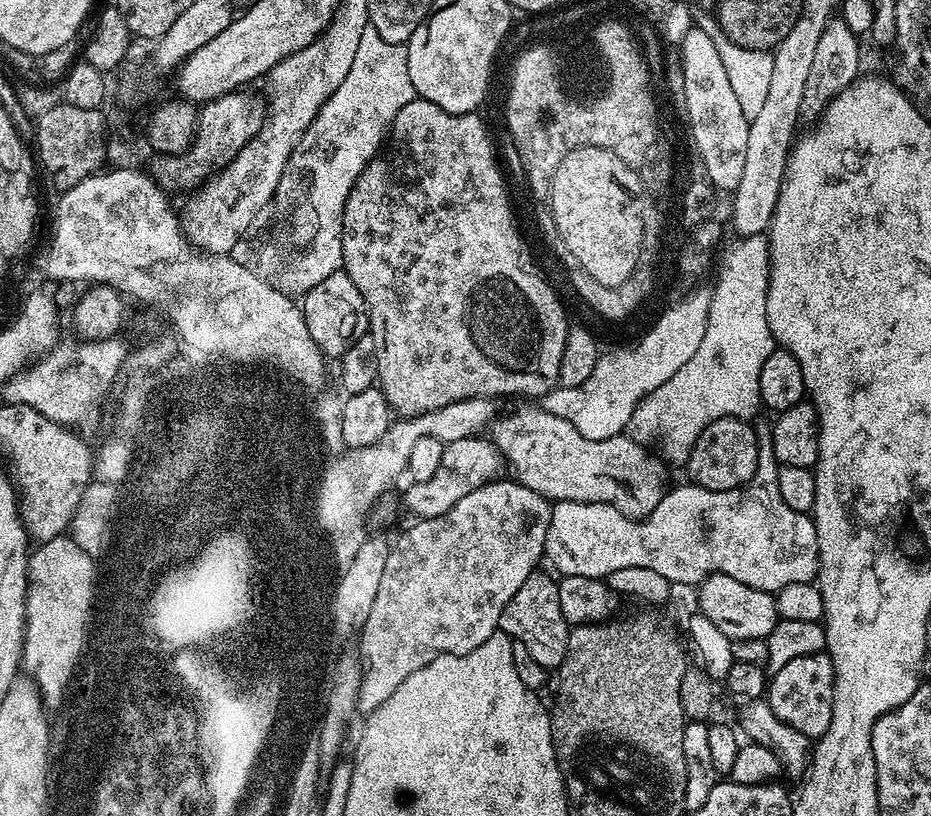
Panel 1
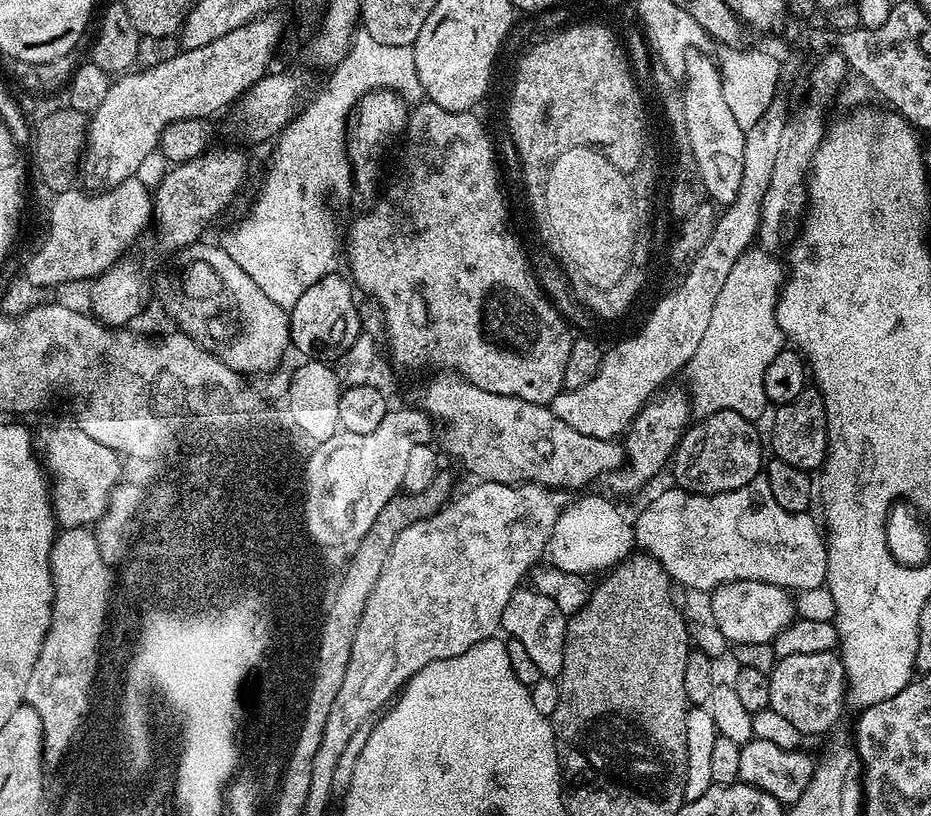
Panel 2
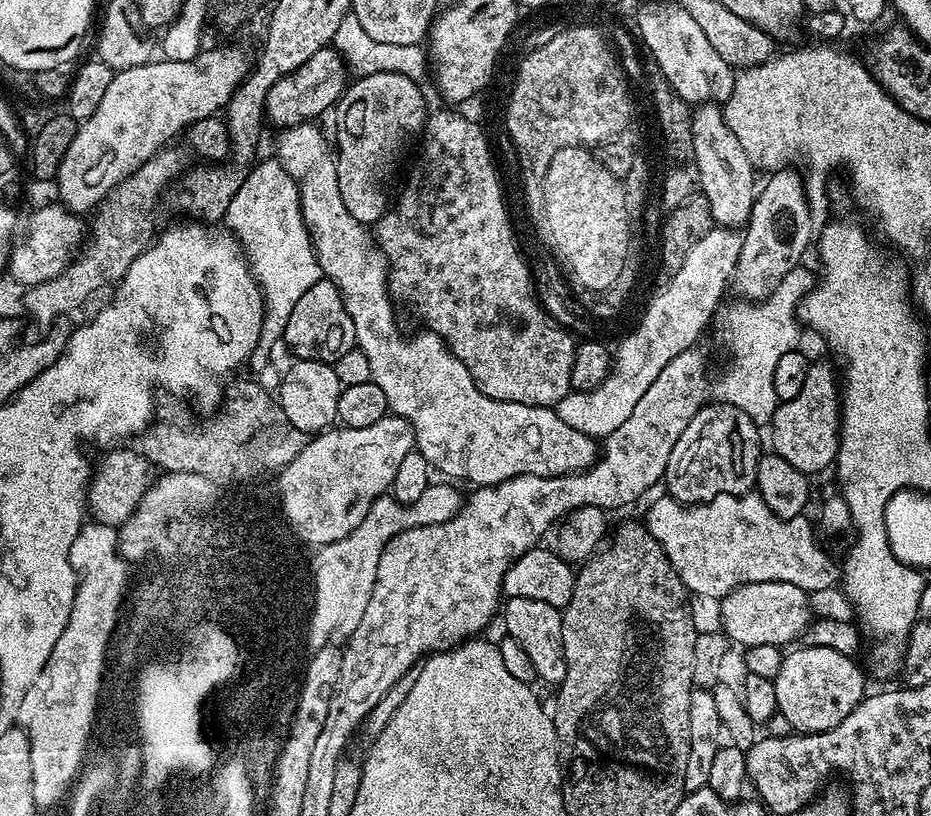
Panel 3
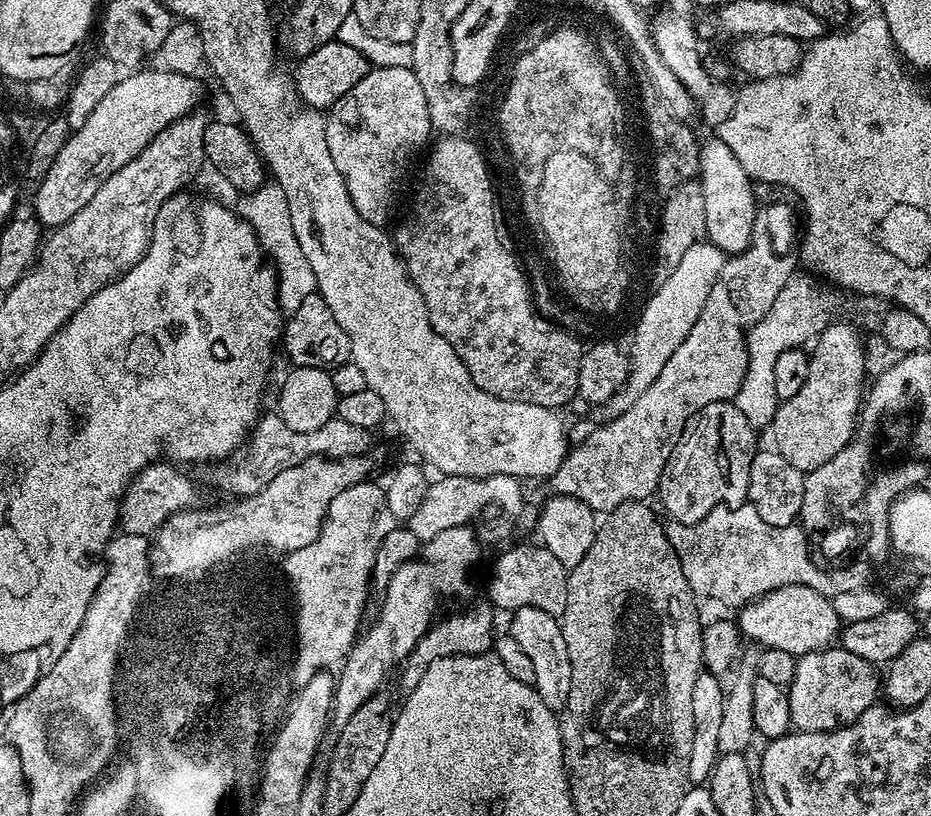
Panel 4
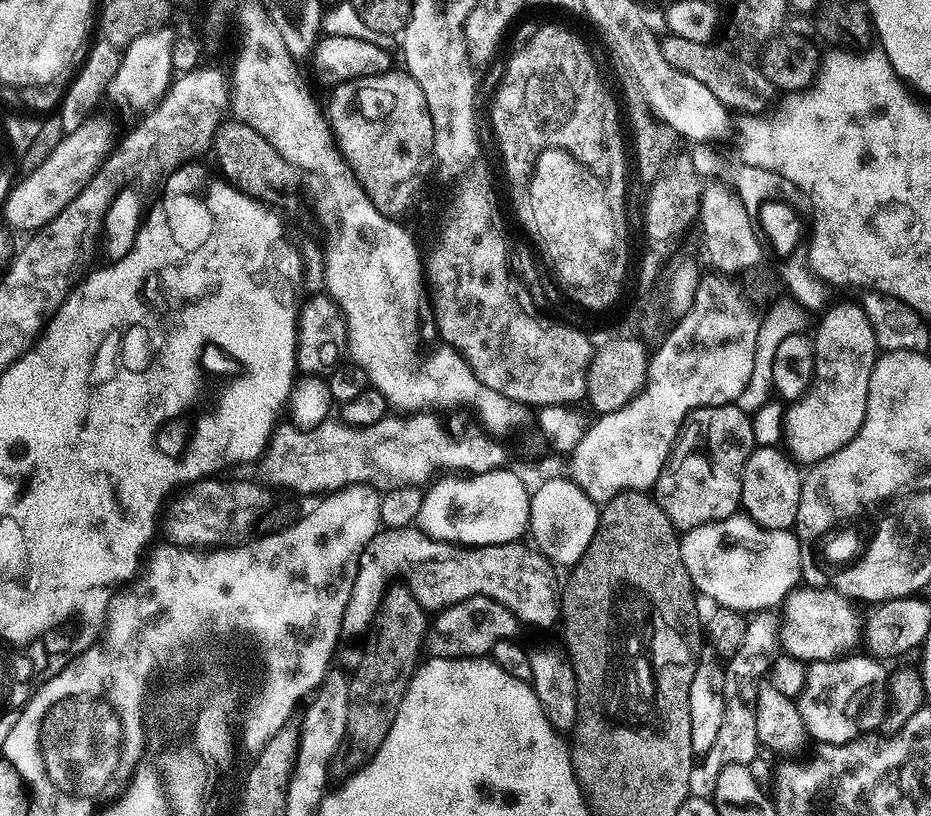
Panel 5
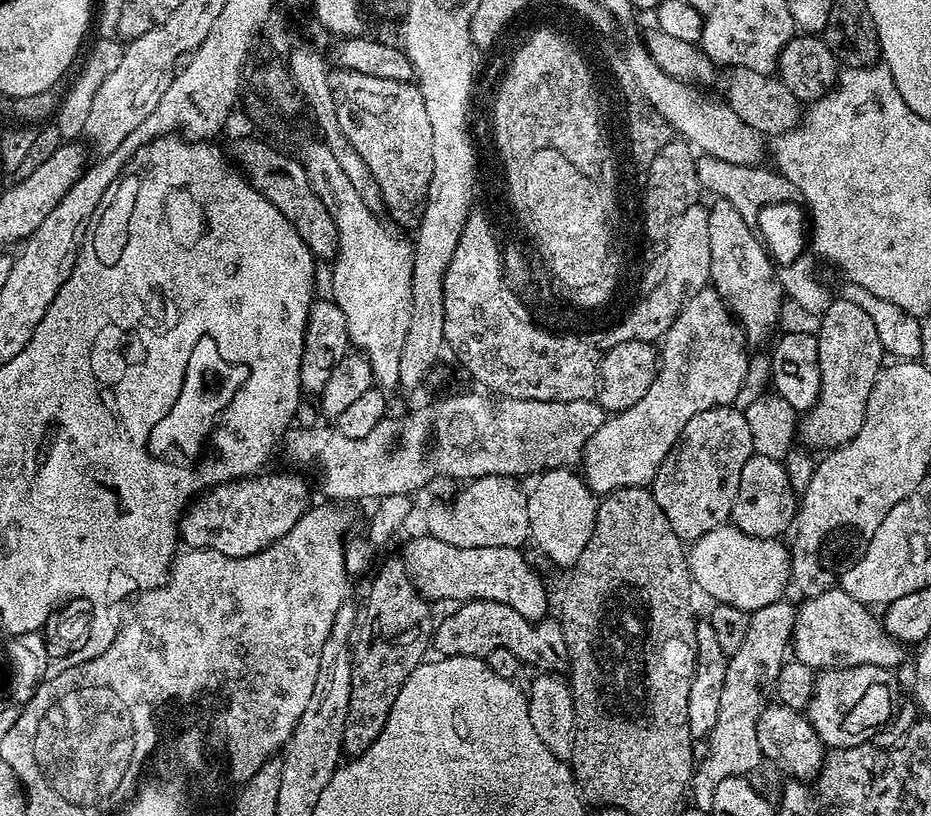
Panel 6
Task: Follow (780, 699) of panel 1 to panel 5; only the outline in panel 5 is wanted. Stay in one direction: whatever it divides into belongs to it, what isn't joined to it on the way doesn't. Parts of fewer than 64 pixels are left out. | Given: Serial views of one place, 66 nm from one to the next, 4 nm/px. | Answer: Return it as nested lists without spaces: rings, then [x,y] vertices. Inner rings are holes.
[[[849,654],[846,656],[838,656],[834,660],[813,660],[804,669],[804,685],[800,691],[799,696],[795,697],[796,706],[798,708],[798,714],[802,716],[802,726],[804,727],[805,733],[809,737],[813,736],[813,741],[816,744],[845,744],[850,742],[854,738],[865,734],[872,734],[879,729],[880,723],[884,718],[884,714],[888,709],[888,680],[889,680],[889,669],[884,669],[885,666],[875,656],[869,654],[862,654],[862,656],[856,656],[857,654]]]

